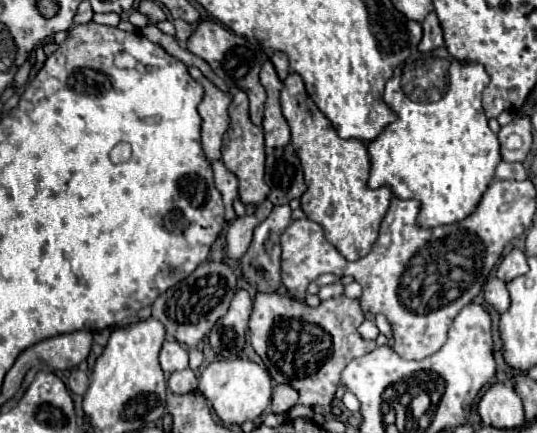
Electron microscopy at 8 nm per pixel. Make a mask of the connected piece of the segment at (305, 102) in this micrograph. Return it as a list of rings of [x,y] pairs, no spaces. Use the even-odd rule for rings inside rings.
[[[292,72],[284,80],[280,92],[280,106],[292,130],[292,146],[300,158],[308,190],[300,198],[304,214],[324,228],[326,240],[346,258],[358,260],[372,250],[378,238],[380,222],[388,210],[392,192],[390,188],[368,188],[370,160],[364,142],[344,140],[336,134],[330,120],[318,110],[314,100],[304,88],[304,80]]]

